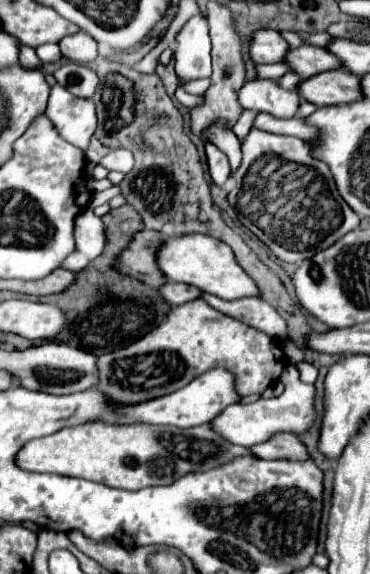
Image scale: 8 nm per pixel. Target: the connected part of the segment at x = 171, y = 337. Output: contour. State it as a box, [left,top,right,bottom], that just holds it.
[91,299,287,407]

